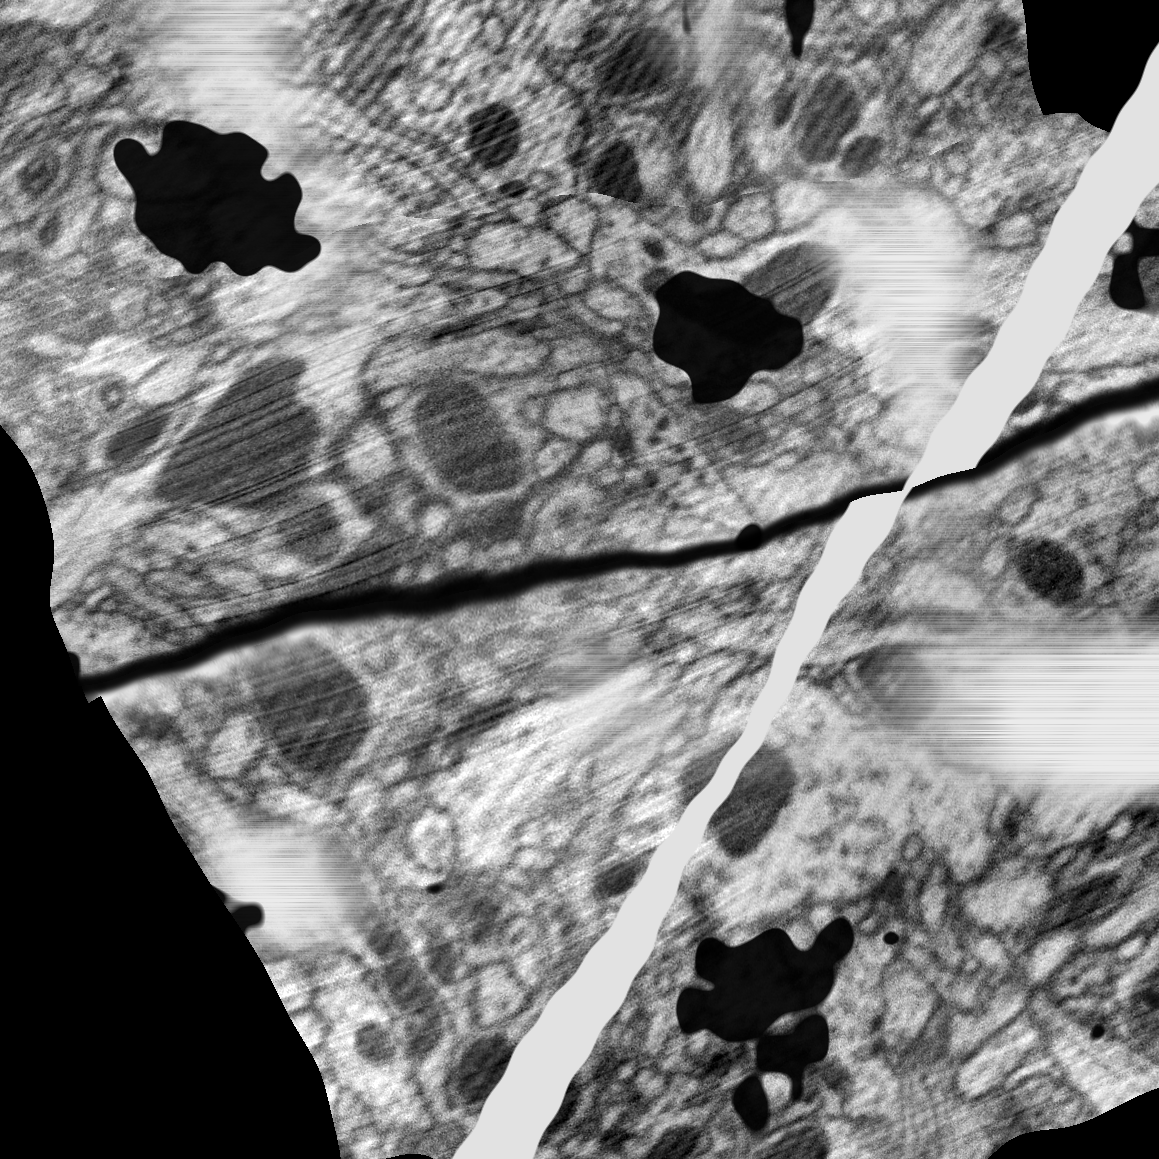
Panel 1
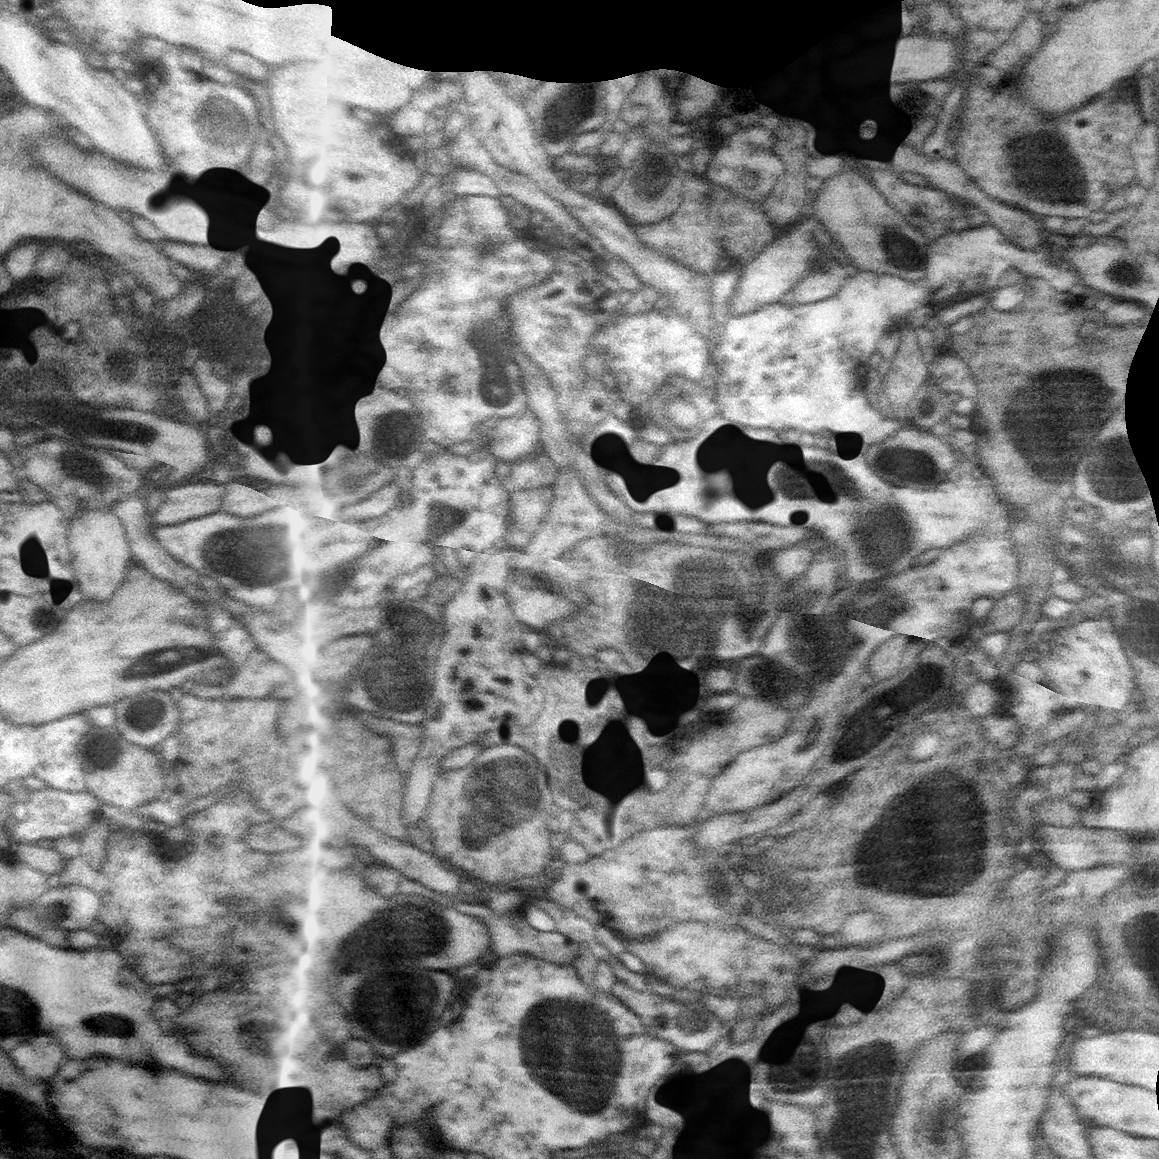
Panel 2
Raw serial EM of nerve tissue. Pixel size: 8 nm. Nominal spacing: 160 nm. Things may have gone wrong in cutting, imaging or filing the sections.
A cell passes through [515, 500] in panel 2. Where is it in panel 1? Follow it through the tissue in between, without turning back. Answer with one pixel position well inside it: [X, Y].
[607, 299]

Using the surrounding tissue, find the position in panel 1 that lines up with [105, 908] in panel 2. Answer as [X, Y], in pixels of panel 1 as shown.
[1118, 494]

